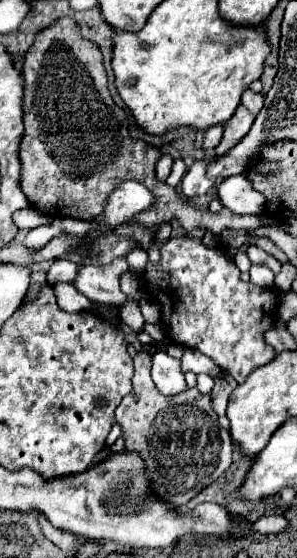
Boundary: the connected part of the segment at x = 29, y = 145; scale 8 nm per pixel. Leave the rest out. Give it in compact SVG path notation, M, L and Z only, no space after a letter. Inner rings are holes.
M71 17L59 19L37 35L23 61L23 79L25 137L19 153L23 169L21 189L37 211L53 219L95 219L101 215L105 199L117 183L137 179L153 191L157 201L133 221L159 225L177 217L187 233L201 227L215 235L221 235L223 229L257 229L263 225L261 215L237 215L225 207L219 213L199 213L177 195L175 187L157 181L155 163L161 157L159 149L129 137L127 113L115 105L107 89L101 51L81 39Z

